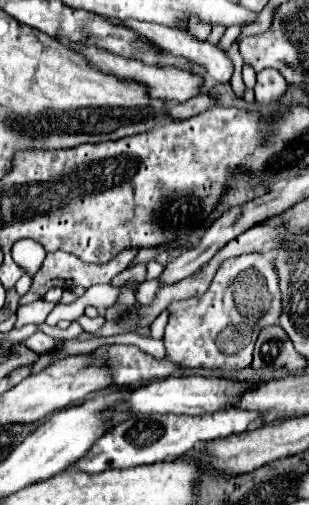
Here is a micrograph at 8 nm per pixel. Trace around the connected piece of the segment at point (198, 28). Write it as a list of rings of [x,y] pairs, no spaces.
[[[192,16],[188,22],[187,32],[199,40],[206,41],[212,28],[209,24],[202,22],[196,16]]]

